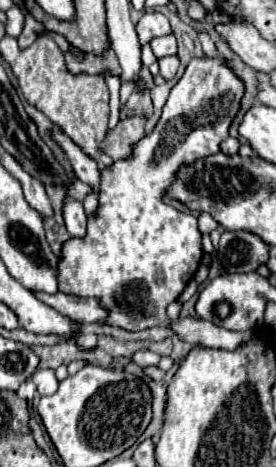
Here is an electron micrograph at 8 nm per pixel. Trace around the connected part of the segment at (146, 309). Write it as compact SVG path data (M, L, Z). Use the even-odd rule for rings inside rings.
M206 56L190 60L184 76L170 90L170 96L154 130L132 146L128 158L114 160L102 170L100 204L96 214L88 216L86 238L68 238L62 244L58 256L58 290L64 294L98 298L98 302L106 306L106 322L102 324L134 332L146 328L160 328L170 322L166 308L170 302L180 298L182 290L196 274L204 250L196 218L166 204L164 196L168 192L168 186L174 184L180 166L190 166L198 158L206 158L220 152L220 142L228 138L228 126L238 112L242 94L244 84L230 68L224 66L222 58ZM130 290L136 290L136 294L132 296Z

